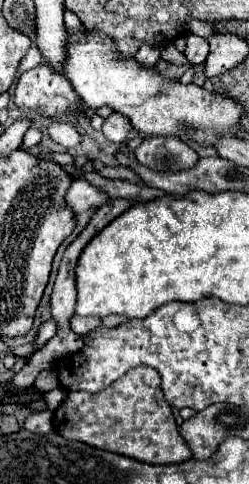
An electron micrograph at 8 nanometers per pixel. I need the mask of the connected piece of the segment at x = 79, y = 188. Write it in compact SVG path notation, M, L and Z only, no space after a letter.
M73 180L71 188L67 190L65 196L67 204L79 214L85 210L97 210L101 208L101 204L107 204L111 198L105 196L105 192L99 192L99 188L93 188L91 184L87 184L87 180Z

